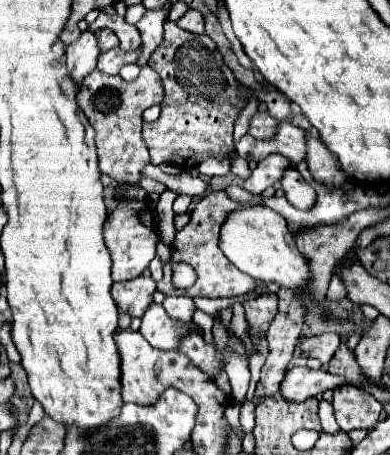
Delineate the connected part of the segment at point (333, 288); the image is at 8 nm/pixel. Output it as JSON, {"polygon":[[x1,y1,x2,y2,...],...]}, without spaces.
{"polygon":[[334,275,332,281,330,281,330,289,328,289,328,299,330,301,340,301,346,297,346,289,344,289,344,283]]}

